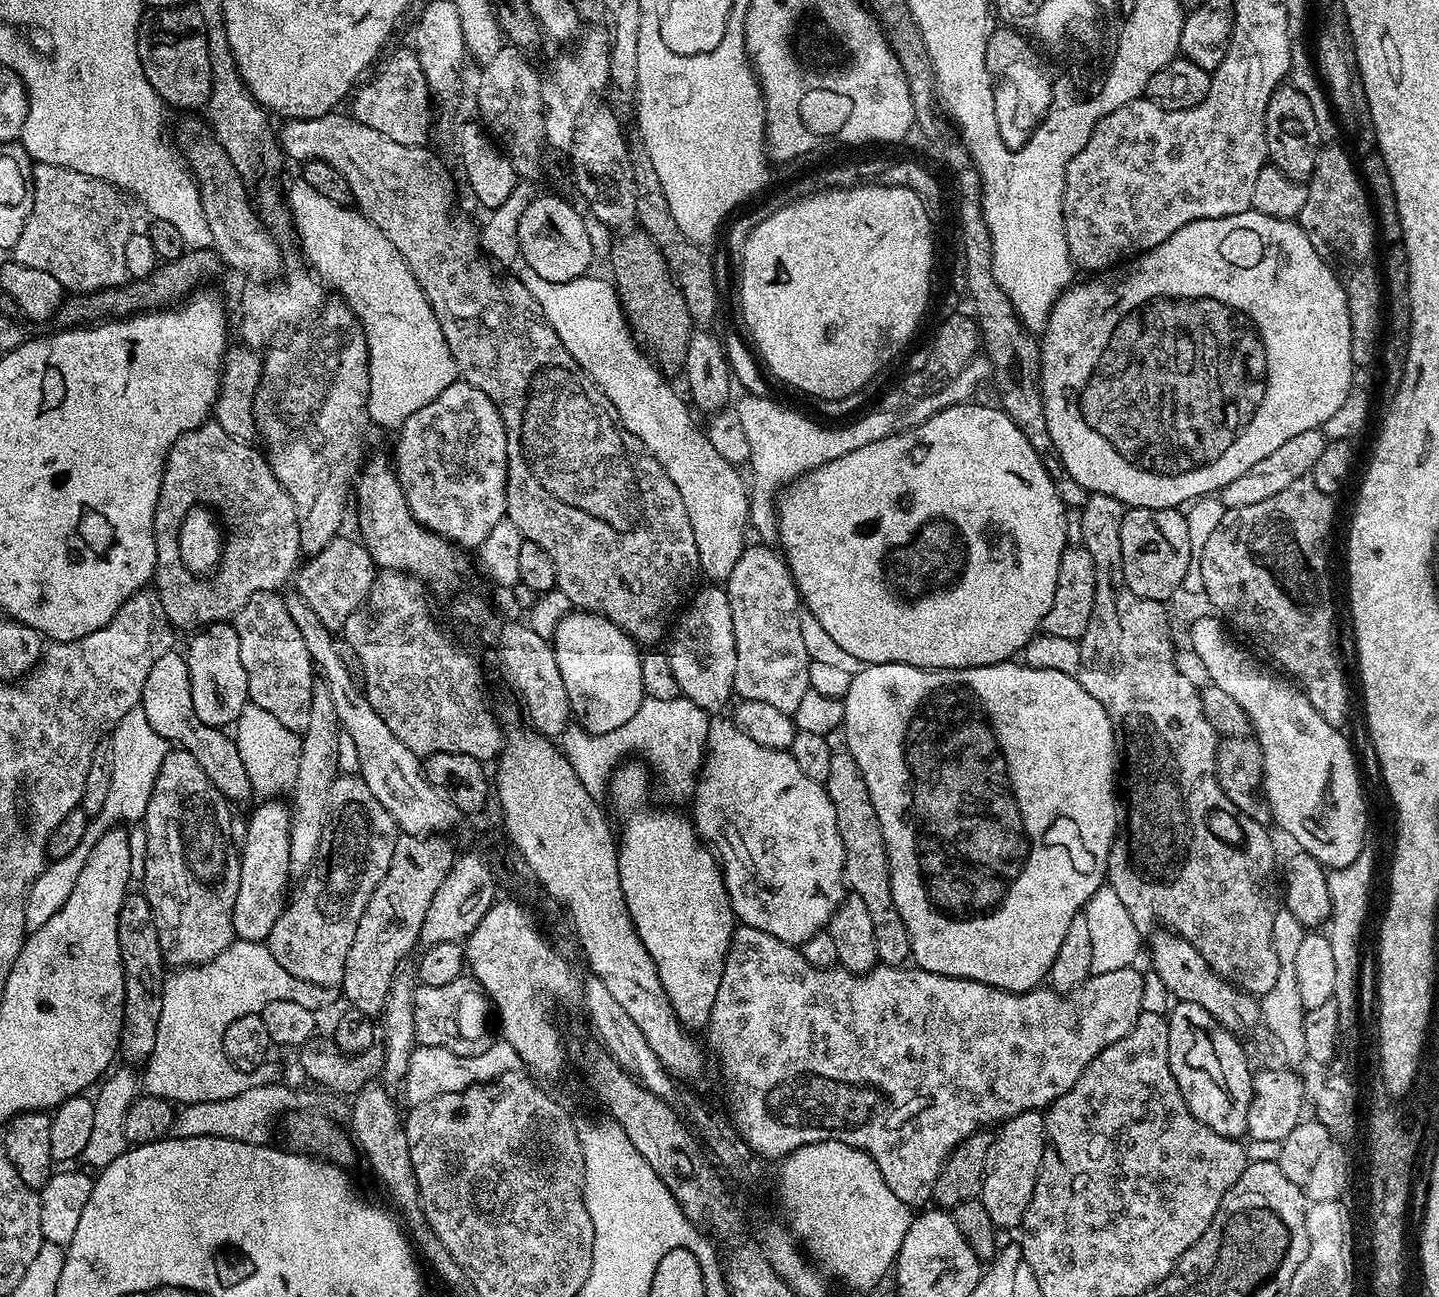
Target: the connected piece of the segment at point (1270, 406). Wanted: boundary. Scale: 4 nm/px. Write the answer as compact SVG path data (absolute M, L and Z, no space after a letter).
M1251 210L1242 214L1234 214L1226 218L1214 218L1213 220L1195 220L1170 234L1166 242L1154 246L1148 252L1141 252L1139 256L1129 259L1123 266L1115 270L1108 270L1103 273L1102 278L1088 278L1081 288L1069 286L1064 289L1055 306L1048 315L1048 326L1046 335L1042 340L1042 363L1040 365L1040 383L1044 394L1044 409L1046 410L1046 426L1050 426L1050 438L1056 447L1056 453L1062 457L1066 470L1072 473L1074 482L1082 486L1090 494L1106 494L1110 498L1118 498L1128 508L1180 508L1193 500L1200 499L1201 496L1210 496L1219 493L1220 489L1230 486L1234 478L1246 474L1250 466L1255 466L1257 462L1262 462L1262 458L1267 458L1269 454L1274 454L1278 446L1290 442L1294 434L1302 434L1310 430L1313 426L1323 426L1326 418L1330 414L1335 414L1346 402L1349 392L1353 391L1352 372L1354 365L1350 358L1350 310L1348 309L1348 299L1344 293L1344 286L1341 277L1336 277L1328 269L1329 261L1320 256L1314 246L1310 244L1310 239L1303 233L1296 220L1279 220L1270 218L1261 212Z

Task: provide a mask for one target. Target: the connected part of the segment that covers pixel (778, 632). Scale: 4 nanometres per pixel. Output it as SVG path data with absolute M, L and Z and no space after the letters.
M755 543L745 547L726 582L737 650L734 692L740 700L767 702L778 710L795 714L810 691L809 658L802 643L800 591L783 555L767 543Z

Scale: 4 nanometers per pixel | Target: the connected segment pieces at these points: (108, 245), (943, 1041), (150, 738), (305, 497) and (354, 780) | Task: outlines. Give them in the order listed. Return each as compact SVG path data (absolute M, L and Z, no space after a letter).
M33 163L32 193L34 206L30 210L30 218L26 218L22 235L10 250L11 255L16 255L13 256L15 263L54 274L54 278L58 278L64 289L72 294L100 292L103 288L128 283L130 277L126 270L126 241L132 237L134 225L132 212L128 209L129 201L115 184L90 174L78 174L78 170L70 170L66 166Z
M737 927L731 933L728 942L728 957L722 962L722 971L720 974L720 984L716 988L716 996L712 1000L712 1009L710 1010L710 1018L706 1025L706 1033L708 1032L708 1044L716 1051L716 1060L720 1063L720 1076L724 1079L724 1088L728 1091L728 1104L731 1119L740 1137L748 1143L752 1151L760 1158L767 1158L779 1161L781 1158L788 1156L794 1150L798 1150L807 1144L814 1142L826 1142L827 1140L837 1140L851 1148L862 1148L870 1159L878 1166L878 1170L882 1174L882 1178L886 1178L886 1186L890 1186L890 1190L894 1190L894 1194L898 1198L902 1198L902 1202L908 1205L909 1209L916 1210L921 1206L919 1204L929 1203L932 1200L932 1191L934 1190L934 1181L938 1178L938 1174L942 1170L942 1166L948 1161L948 1156L960 1145L967 1136L987 1129L989 1126L999 1125L1001 1122L1014 1118L1023 1112L1035 1112L1037 1110L1047 1109L1048 1105L1053 1104L1058 1098L1062 1098L1062 1094L1066 1094L1066 1090L1070 1090L1070 1086L1074 1086L1074 1082L1078 1082L1078 1078L1086 1070L1086 1066L1090 1066L1090 1062L1094 1062L1094 1058L1098 1058L1098 1054L1102 1054L1102 1050L1106 1050L1106 1046L1110 1046L1114 1042L1118 1042L1118 1038L1126 1038L1126 1034L1130 1034L1130 1030L1134 1026L1134 1022L1138 1022L1140 1013L1144 1011L1142 1006L1142 982L1145 973L1139 972L1139 967L1123 968L1122 970L1106 970L1105 972L1097 972L1083 980L1078 987L1063 994L1052 991L1048 986L1037 986L1028 992L1007 992L1004 988L995 988L989 984L983 984L977 980L963 980L962 978L954 978L953 976L943 976L942 974L934 974L927 972L925 968L917 968L915 966L901 966L899 968L891 968L889 964L877 963L875 968L869 972L848 972L844 967L833 966L831 968L816 968L806 960L801 954L799 947L795 944L787 944L778 938L774 938L774 934L766 934L762 930L754 930L753 928Z
M140 706L130 710L122 722L118 722L110 733L113 748L113 784L110 794L106 794L106 802L96 817L89 819L86 834L82 834L82 842L78 842L76 856L84 856L84 852L92 852L93 846L102 838L102 834L110 828L123 825L124 820L143 821L146 806L150 802L150 794L154 790L154 782L158 778L158 770L170 751L170 744L163 736L156 734L149 719Z
M336 298L333 304L332 301L325 303L319 324L314 326L314 330L310 330L309 335L290 338L284 344L269 347L263 353L260 385L256 391L252 413L256 415L256 431L259 439L261 441L264 439L262 448L266 453L268 464L272 467L272 473L275 474L280 485L286 490L286 494L290 494L290 498L294 502L294 510L298 518L298 530L300 531L301 553L318 553L329 542L341 535L343 528L340 527L344 524L344 503L350 500L350 489L353 487L354 477L361 471L362 461L365 459L364 427L369 427L370 424L368 418L368 343L364 337L364 330L360 327L360 321L356 319L356 315L352 313L351 308L344 303L343 299Z
M340 774L330 788L328 820L325 822L316 860L303 877L304 885L300 893L287 901L284 912L270 930L266 941L270 954L274 954L274 959L285 970L290 970L294 978L327 988L343 985L346 954L350 954L350 942L354 942L358 918L362 918L362 910L366 910L370 894L374 894L378 882L382 882L382 878L386 878L386 870L390 870L390 858L394 858L397 835L394 818L386 806L382 806L382 802L370 794L370 786L366 786L359 775Z

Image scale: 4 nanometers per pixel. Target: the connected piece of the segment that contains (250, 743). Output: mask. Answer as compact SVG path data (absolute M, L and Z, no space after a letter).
M251 702L242 710L238 721L238 743L242 756L242 763L249 775L249 782L257 793L269 792L269 797L276 798L279 792L286 793L293 787L298 774L298 740L288 732L273 714L262 710Z

